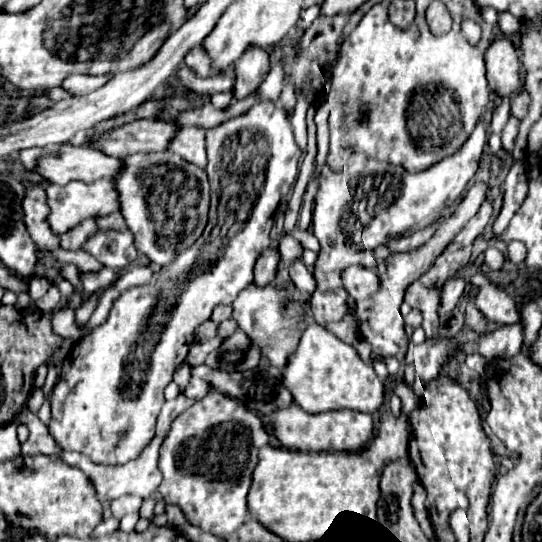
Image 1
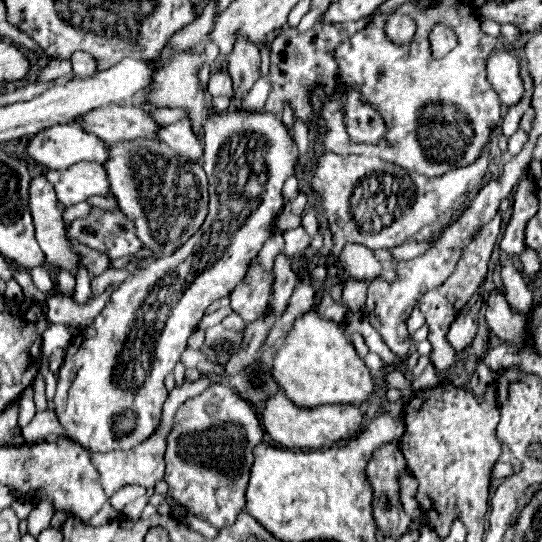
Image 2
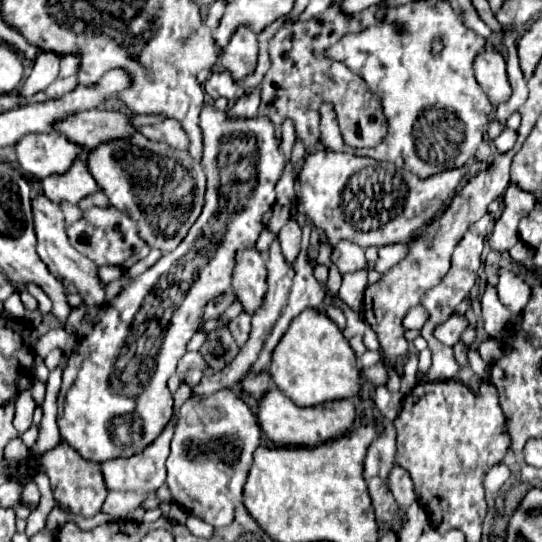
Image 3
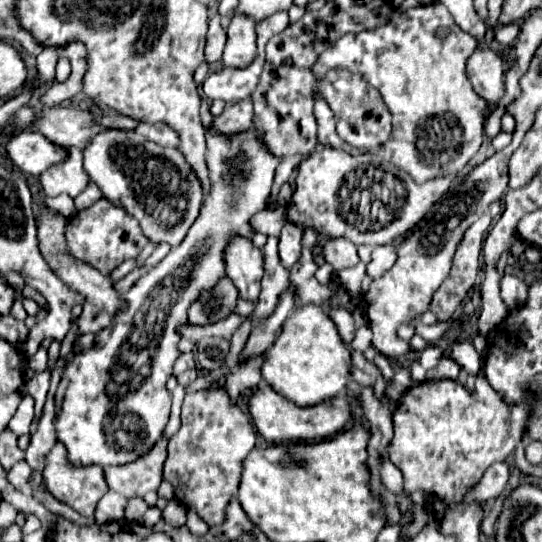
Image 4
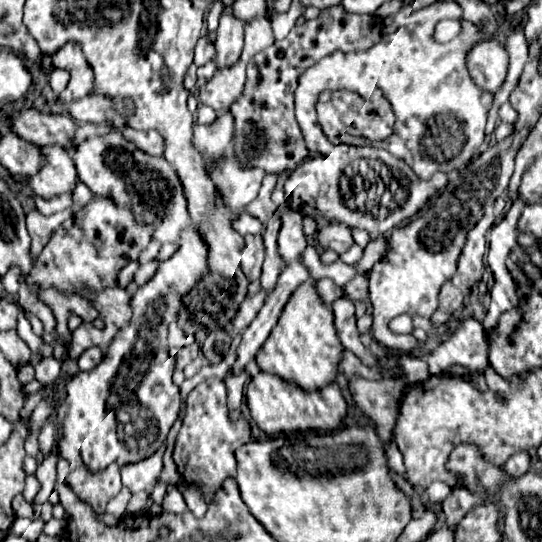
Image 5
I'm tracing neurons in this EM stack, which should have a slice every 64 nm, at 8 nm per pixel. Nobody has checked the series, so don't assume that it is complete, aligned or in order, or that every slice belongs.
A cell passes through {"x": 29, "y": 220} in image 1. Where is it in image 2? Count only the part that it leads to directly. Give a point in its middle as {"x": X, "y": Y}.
{"x": 53, "y": 237}

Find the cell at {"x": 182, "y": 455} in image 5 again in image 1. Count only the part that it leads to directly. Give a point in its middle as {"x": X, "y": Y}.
{"x": 206, "y": 458}

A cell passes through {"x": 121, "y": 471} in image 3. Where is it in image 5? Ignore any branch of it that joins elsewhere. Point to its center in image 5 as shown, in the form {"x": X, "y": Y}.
{"x": 143, "y": 476}

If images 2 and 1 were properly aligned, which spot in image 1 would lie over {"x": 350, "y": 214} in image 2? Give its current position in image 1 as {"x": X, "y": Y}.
{"x": 337, "y": 230}

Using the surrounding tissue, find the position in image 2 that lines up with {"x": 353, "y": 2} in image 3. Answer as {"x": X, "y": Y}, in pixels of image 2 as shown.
{"x": 350, "y": 7}

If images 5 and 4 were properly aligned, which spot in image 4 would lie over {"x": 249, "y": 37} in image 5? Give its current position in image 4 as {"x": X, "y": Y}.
{"x": 261, "y": 26}

